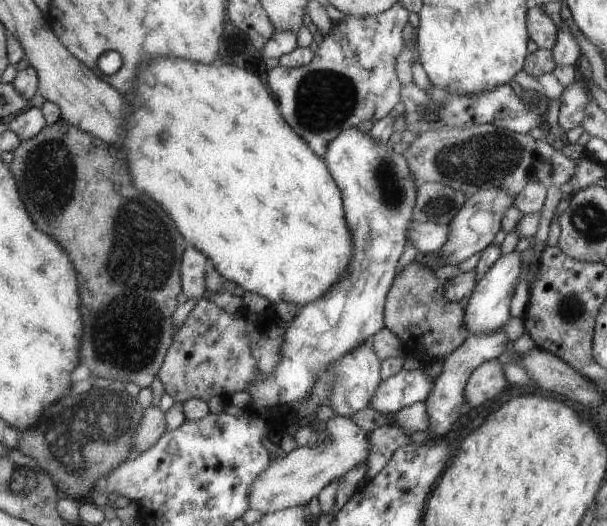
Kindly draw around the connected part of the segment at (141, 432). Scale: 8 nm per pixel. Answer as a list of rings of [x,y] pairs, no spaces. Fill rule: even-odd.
[[[150,406],[144,410],[142,422],[134,438],[133,456],[146,452],[165,433],[167,422],[165,414],[158,408]]]

